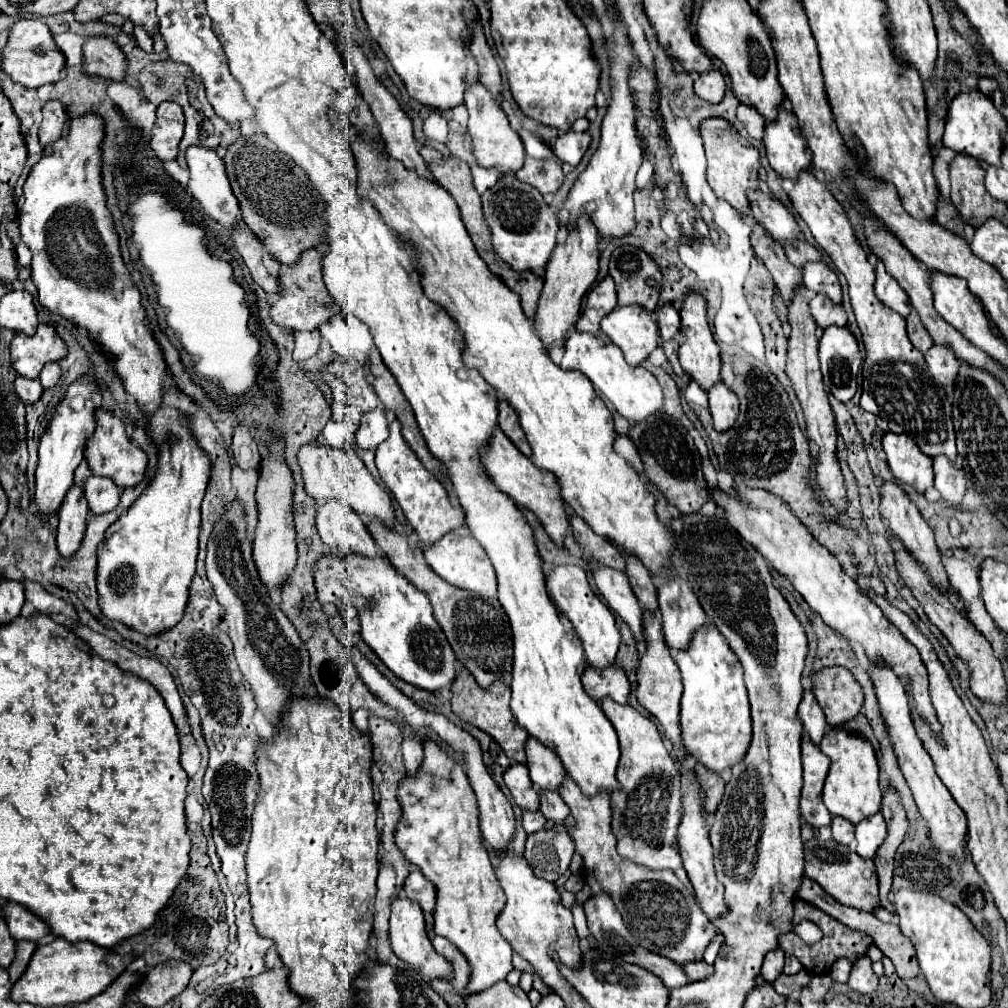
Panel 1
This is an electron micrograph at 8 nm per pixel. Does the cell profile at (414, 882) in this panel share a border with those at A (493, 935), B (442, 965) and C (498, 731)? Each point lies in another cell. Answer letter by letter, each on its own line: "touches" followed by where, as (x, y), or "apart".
A: touches (431, 882)
B: touches (414, 902)
C: apart

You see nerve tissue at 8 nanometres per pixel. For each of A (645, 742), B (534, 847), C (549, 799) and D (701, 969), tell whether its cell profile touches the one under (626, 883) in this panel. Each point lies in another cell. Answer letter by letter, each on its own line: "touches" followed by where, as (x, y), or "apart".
A: touches (616, 843)
B: touches (571, 838)
C: touches (564, 801)
D: touches (691, 960)

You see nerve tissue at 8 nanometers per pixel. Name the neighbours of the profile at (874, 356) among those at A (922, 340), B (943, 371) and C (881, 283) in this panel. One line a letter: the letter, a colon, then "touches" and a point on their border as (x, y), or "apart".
A: touches (910, 340)
B: touches (932, 377)
C: touches (881, 302)

